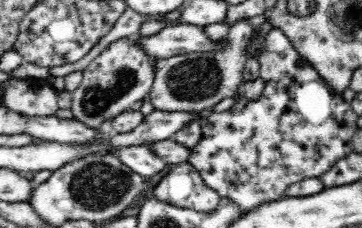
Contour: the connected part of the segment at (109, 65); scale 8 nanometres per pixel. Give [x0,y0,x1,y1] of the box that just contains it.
[71,36,156,128]

